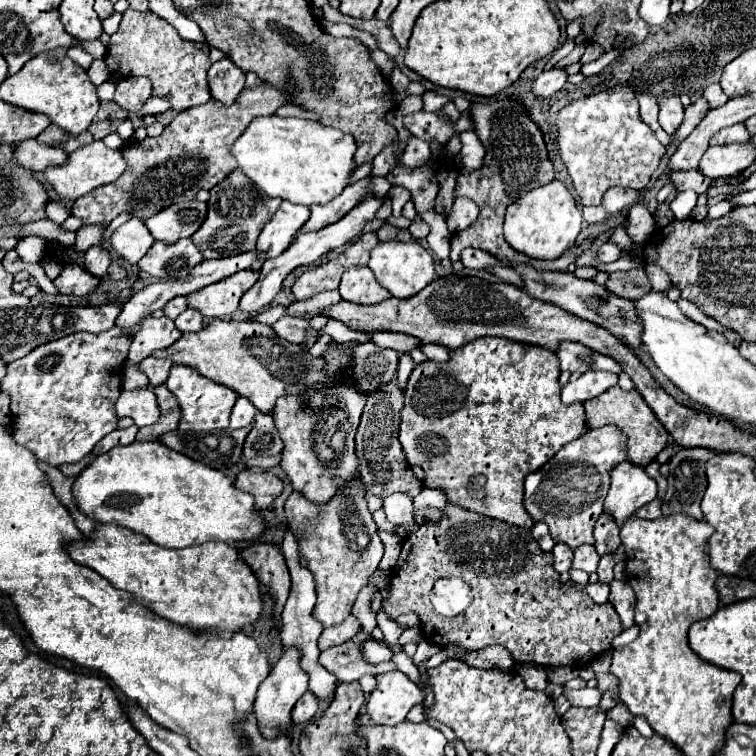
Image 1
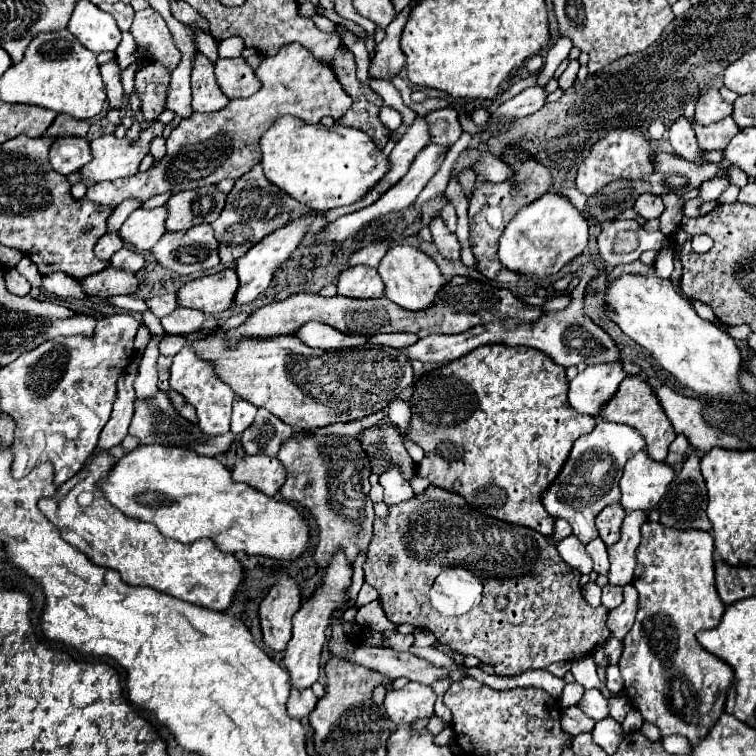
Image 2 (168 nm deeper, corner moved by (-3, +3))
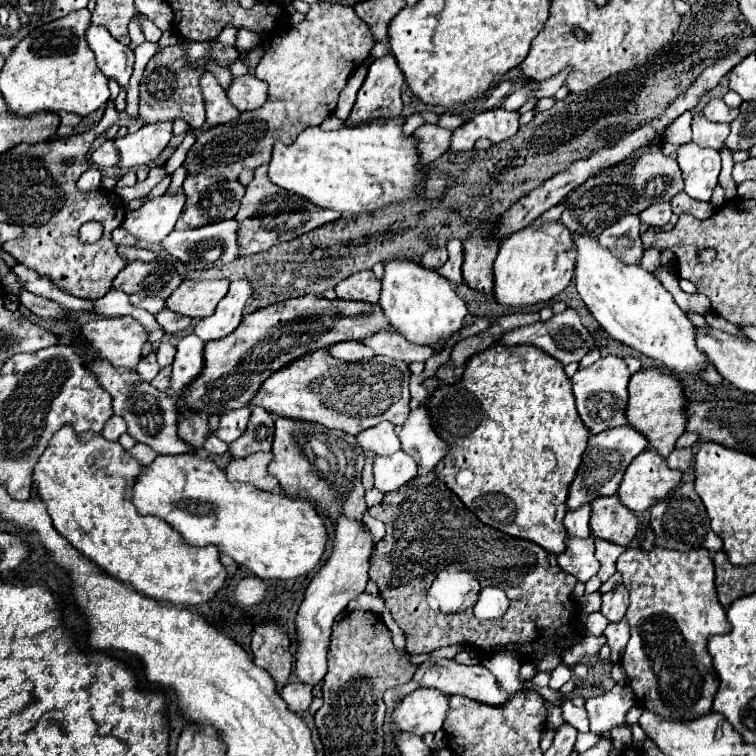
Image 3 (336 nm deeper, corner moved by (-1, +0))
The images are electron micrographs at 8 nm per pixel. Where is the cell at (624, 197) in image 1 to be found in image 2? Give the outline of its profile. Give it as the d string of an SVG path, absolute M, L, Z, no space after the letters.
M643 194L643 196L639 196L639 198L635 200L633 210L635 210L639 216L643 216L645 220L651 220L651 218L659 218L659 216L663 214L665 206L663 206L661 196Z

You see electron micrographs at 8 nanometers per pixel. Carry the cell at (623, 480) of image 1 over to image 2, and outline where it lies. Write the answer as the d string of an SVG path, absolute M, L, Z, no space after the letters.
M647 452L635 454L623 470L619 488L621 488L621 506L631 510L653 510L663 498L667 486L675 478L675 472L665 462L655 462Z

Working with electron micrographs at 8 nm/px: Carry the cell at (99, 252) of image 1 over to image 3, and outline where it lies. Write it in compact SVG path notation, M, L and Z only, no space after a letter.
M117 227L117 229L113 231L113 243L115 243L115 245L135 245L137 239L133 239L133 235L129 235L123 227Z

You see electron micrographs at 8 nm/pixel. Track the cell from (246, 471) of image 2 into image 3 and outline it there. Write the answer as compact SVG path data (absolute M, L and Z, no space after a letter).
M257 451L243 459L233 459L227 465L225 473L227 473L229 481L245 481L245 483L253 483L261 491L273 491L279 485L279 481L277 481L277 477L267 473L269 459L271 459L269 451L267 453Z

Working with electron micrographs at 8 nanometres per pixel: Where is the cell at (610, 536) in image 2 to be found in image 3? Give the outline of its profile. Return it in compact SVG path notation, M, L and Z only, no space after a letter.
M617 495L593 499L591 507L591 529L595 537L623 547L631 543L639 529L639 521L633 511L625 509Z

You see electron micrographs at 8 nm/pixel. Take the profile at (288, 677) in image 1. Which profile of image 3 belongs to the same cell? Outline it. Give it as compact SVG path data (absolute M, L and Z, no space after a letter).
M345 515L337 517L335 525L335 539L333 539L333 553L329 561L319 569L319 573L311 579L301 609L297 613L297 629L299 629L299 649L297 649L297 663L295 673L297 677L315 687L323 681L327 673L327 645L331 637L331 625L335 617L347 607L351 599L365 591L369 581L369 557L373 551L373 535L365 527L365 523L347 519Z

